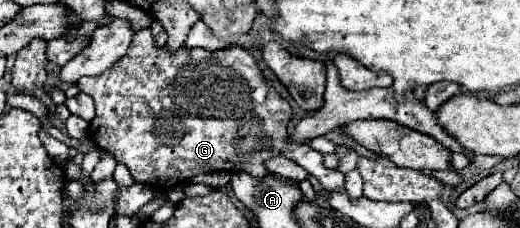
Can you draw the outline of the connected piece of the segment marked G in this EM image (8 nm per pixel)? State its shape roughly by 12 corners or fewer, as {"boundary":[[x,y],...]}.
{"boundary":[[150,29],[78,81],[88,139],[138,183],[284,153],[344,187],[242,47],[170,55]]}

